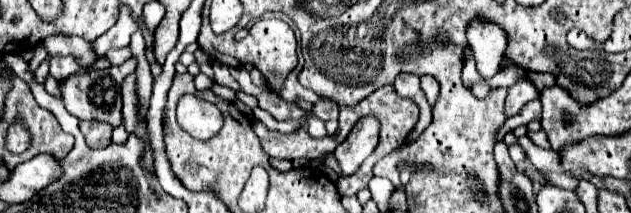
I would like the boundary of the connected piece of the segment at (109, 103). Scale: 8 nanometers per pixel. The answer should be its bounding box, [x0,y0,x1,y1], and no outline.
[62,59,136,127]

